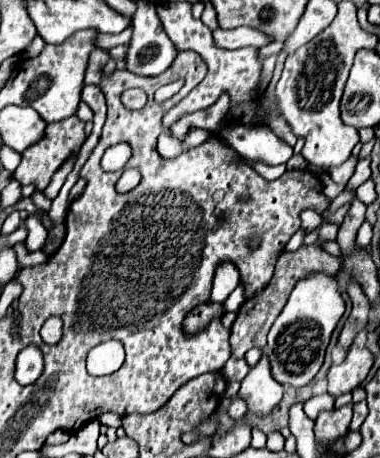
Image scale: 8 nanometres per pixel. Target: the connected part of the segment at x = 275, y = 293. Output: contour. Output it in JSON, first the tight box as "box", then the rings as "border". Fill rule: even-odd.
{"box":[229,245,340,359],"border":[[[302,245],[300,249],[296,251],[288,251],[288,253],[282,253],[278,263],[276,263],[276,269],[274,269],[273,277],[269,285],[256,297],[244,301],[244,305],[240,307],[238,311],[238,317],[234,321],[230,329],[229,343],[231,347],[231,356],[234,359],[242,359],[246,355],[246,351],[258,347],[263,349],[267,345],[267,335],[273,325],[278,313],[282,311],[294,283],[312,273],[312,271],[322,271],[322,273],[330,273],[330,275],[336,275],[340,269],[340,257],[334,257],[330,253],[326,253],[320,245]]]}

